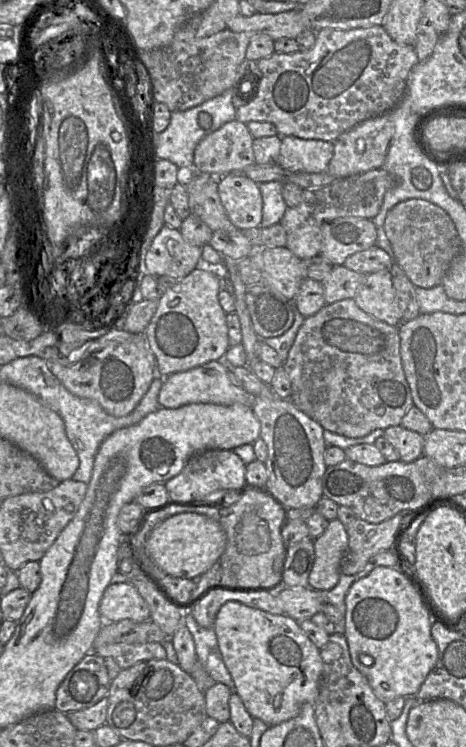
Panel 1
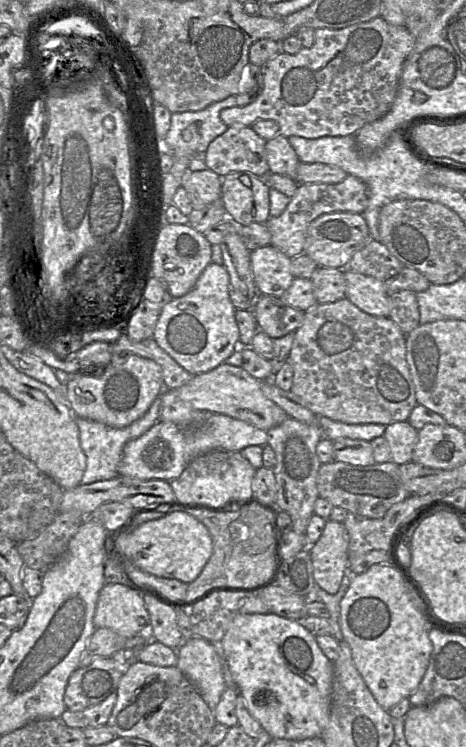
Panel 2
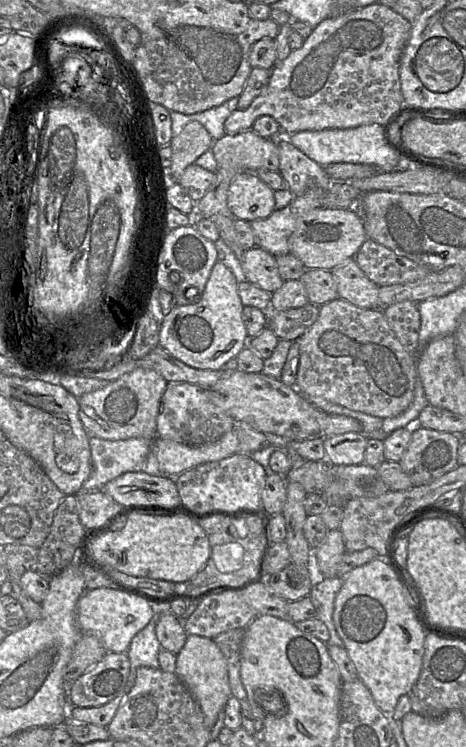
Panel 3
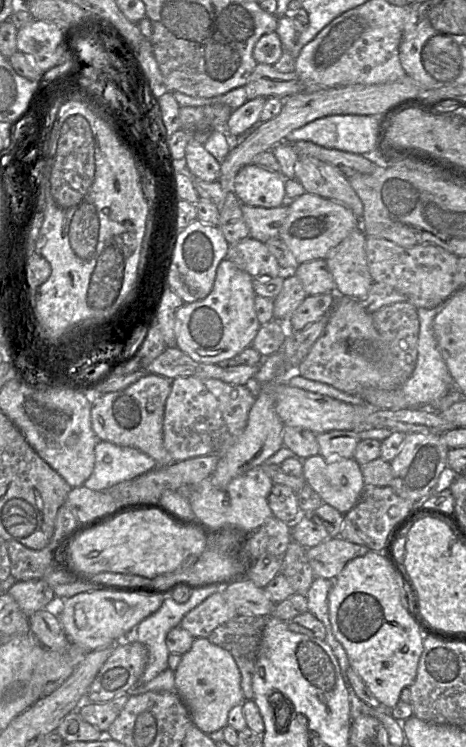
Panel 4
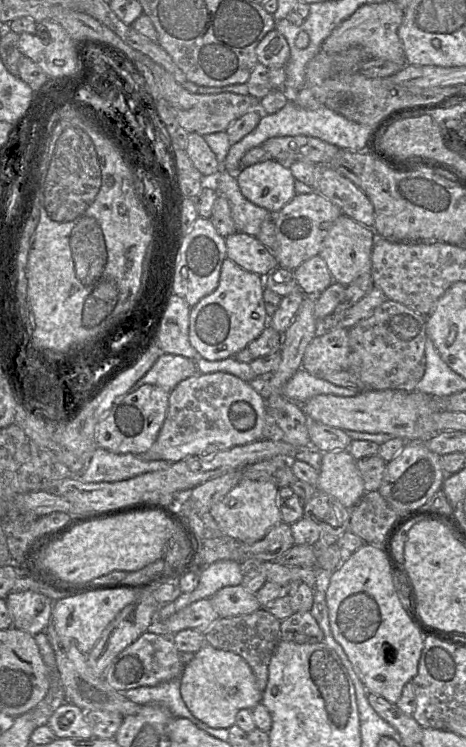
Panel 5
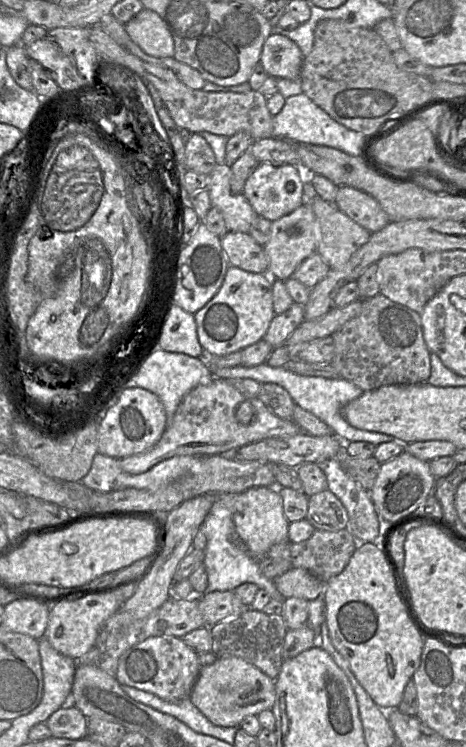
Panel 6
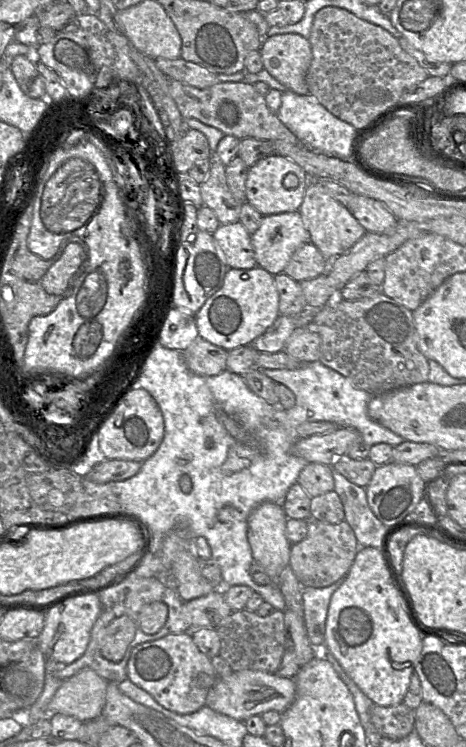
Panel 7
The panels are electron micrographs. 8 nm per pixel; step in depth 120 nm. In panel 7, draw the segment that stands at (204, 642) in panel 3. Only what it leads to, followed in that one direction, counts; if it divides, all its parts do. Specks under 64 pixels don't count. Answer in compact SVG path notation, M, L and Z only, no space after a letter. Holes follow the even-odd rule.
M240 670L225 678L218 678L209 690L205 706L238 721L261 715L267 711L283 713L293 703L296 694L294 678L257 670Z

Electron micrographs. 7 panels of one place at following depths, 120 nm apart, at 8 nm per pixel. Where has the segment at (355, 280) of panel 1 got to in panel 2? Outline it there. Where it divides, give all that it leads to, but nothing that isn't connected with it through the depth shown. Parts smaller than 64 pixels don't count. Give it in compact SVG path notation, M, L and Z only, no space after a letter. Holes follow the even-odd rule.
M318 267L310 281L318 304L333 303L346 298L344 269Z

